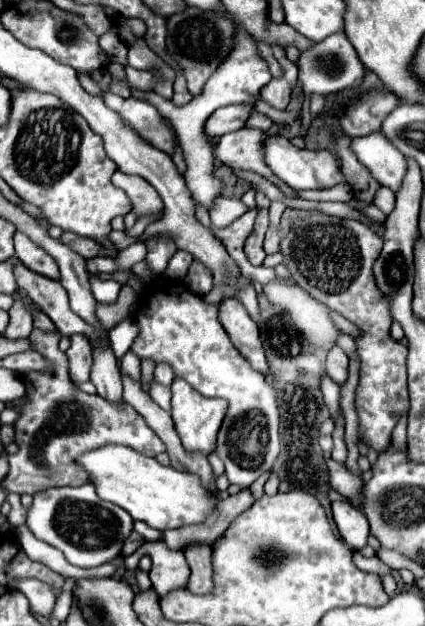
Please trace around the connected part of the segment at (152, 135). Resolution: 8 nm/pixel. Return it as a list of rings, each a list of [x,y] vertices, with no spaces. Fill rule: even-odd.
[[[94,70],[91,78],[100,86],[104,104],[110,110],[114,110],[148,144],[152,144],[154,148],[160,148],[168,156],[174,156],[174,152],[176,152],[174,132],[160,118],[158,110],[152,104],[148,104],[144,100],[134,100],[134,98],[126,98],[124,100],[124,98],[112,94],[109,90],[111,78],[107,70]]]

